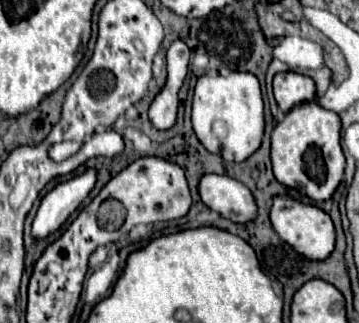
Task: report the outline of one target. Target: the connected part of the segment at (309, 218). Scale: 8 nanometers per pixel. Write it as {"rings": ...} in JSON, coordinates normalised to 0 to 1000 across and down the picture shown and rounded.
{"rings":[[[772,601],[772,607],[760,607],[760,638],[755,638],[749,675],[755,675],[766,718],[783,731],[783,743],[811,755],[850,799],[905,805],[922,786],[922,774],[933,768],[933,706],[928,706],[922,669],[883,638],[844,632],[811,607]]]}

